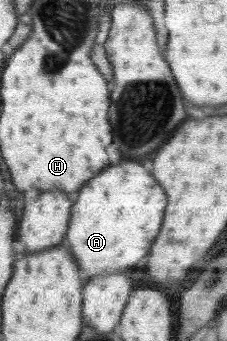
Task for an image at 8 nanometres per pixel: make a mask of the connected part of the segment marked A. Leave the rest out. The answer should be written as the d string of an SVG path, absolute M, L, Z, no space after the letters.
M122 158L89 179L74 196L72 205L62 243L75 257L86 284L99 275L126 273L149 253L163 223L167 197L142 163Z

